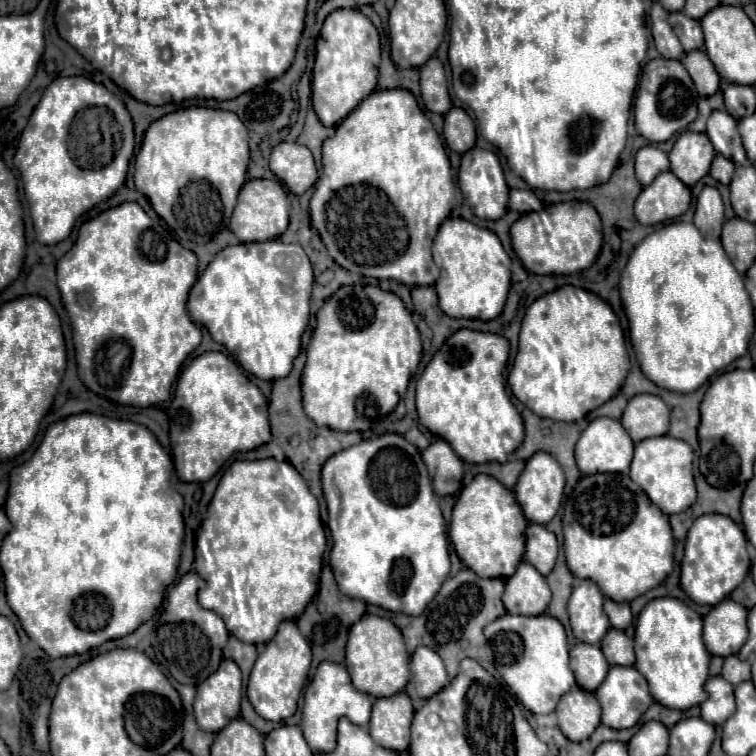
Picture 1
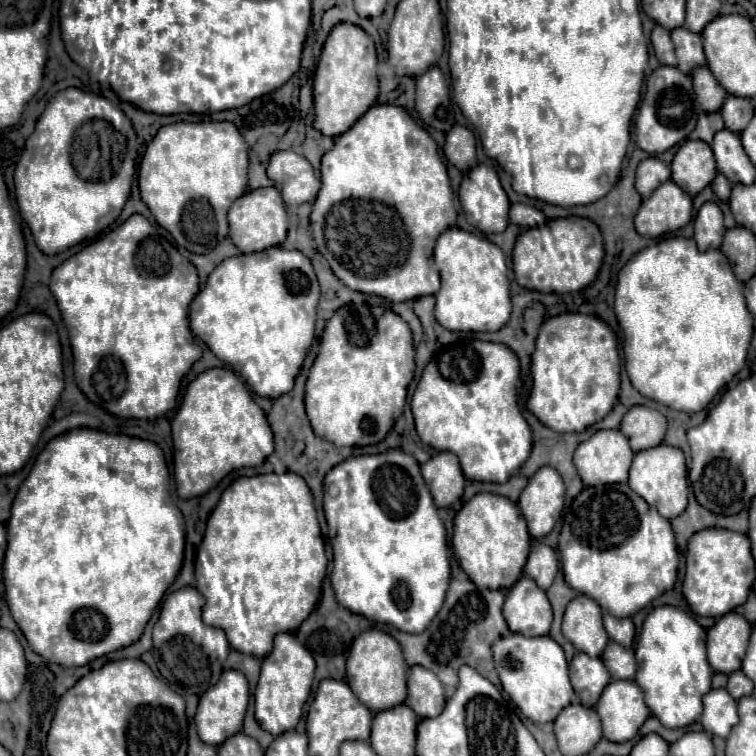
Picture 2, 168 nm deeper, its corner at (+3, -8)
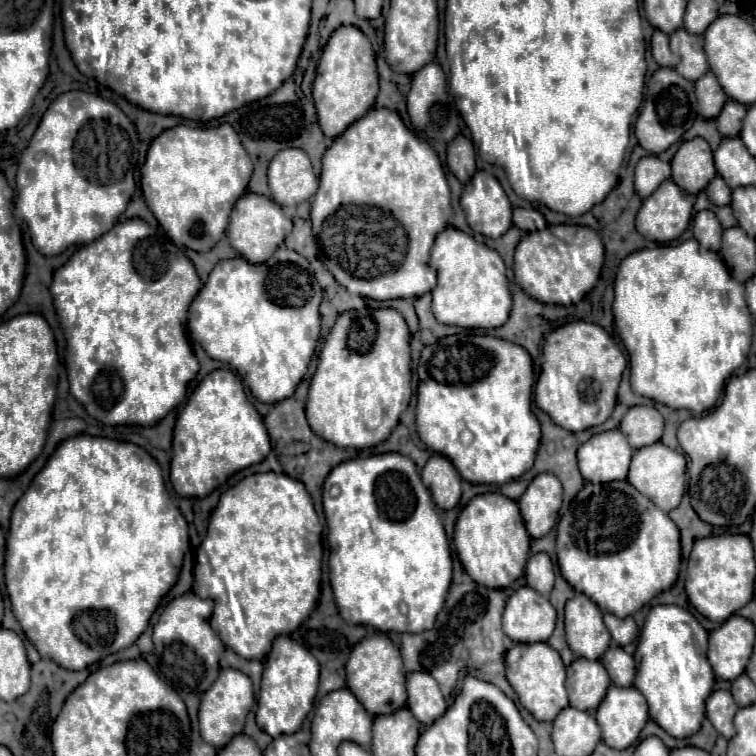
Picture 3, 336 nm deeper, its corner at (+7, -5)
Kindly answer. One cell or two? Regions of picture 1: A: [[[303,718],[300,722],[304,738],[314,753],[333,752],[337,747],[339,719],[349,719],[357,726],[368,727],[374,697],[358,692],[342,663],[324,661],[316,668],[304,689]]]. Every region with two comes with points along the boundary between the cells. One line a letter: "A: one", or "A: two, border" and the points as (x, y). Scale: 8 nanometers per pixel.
A: one

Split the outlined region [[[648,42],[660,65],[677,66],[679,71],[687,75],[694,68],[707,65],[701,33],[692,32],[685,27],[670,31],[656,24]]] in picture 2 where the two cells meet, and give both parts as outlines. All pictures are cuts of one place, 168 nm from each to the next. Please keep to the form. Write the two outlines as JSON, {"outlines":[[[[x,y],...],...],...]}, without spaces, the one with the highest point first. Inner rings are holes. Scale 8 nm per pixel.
{"outlines":[[[[656,24],[648,42],[660,65],[677,66],[677,57],[675,56],[675,47],[670,30]]],[[[679,27],[671,31],[671,39],[674,43],[679,71],[690,75],[694,68],[707,65],[701,33],[692,32],[685,27]]]]}

